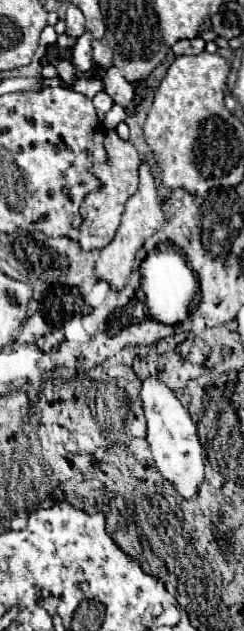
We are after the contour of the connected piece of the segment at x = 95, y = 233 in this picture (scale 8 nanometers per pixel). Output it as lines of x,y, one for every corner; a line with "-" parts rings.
114,130
106,132
104,146
106,146
106,152
110,154
110,162
102,164
102,166
94,166
94,174
98,174
98,178
102,178
102,188
98,188
94,194
88,194
82,202
84,222
78,228
78,244
84,250
100,250
112,242
112,238
120,226
120,216
122,216
124,204
138,188
140,156
136,152
136,148
130,142
118,138
118,134

